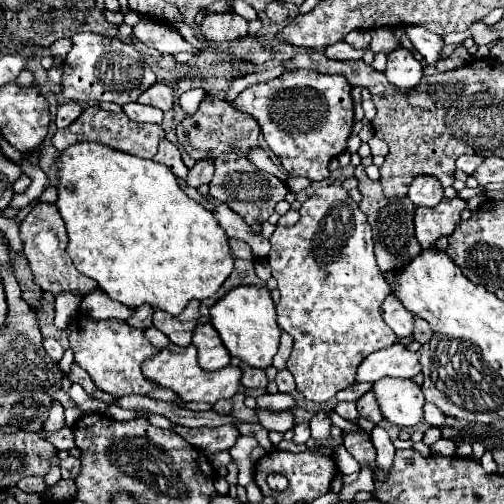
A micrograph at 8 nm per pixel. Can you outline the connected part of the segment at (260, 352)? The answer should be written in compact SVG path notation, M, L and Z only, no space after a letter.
M235 287L223 299L211 307L211 325L217 329L223 345L231 357L239 357L245 365L255 369L267 369L273 363L273 357L279 349L281 327L277 323L275 305L267 287Z

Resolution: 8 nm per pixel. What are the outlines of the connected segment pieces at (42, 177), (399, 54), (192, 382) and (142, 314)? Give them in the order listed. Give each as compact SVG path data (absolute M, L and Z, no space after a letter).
M23 157L17 161L17 165L21 167L21 171L25 175L31 177L31 185L27 187L27 191L23 195L15 195L13 201L11 201L11 207L25 207L29 205L31 201L35 201L47 187L49 187L49 179L47 175L39 169L39 165L33 165L31 161L25 161Z
M399 47L387 57L385 77L389 79L389 83L399 87L401 91L409 91L419 85L423 77L423 65L413 57L409 49Z
M169 345L165 347L165 351L159 351L157 355L149 357L143 361L141 371L145 375L145 379L157 383L159 387L171 389L179 399L183 401L201 401L201 403L217 403L219 399L231 399L235 395L235 391L241 385L241 371L239 367L225 367L221 371L203 371L197 363L197 349L193 345L189 347L177 347L177 345Z
M137 307L135 315L129 319L129 325L141 327L143 331L151 327L151 317L153 317L153 309L151 307Z

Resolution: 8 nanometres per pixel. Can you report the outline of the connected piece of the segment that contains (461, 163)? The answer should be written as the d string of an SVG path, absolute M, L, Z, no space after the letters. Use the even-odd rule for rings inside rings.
M461 155L457 159L457 169L465 171L467 175L471 175L481 165L481 161L483 161L483 157L479 157L479 155Z

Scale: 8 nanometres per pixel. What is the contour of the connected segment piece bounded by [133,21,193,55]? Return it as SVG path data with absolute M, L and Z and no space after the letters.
M139 21L133 27L133 35L145 43L151 49L157 49L159 53L177 53L177 51L187 51L193 49L181 35L177 29L173 27L165 27L161 23L149 23L149 21Z

